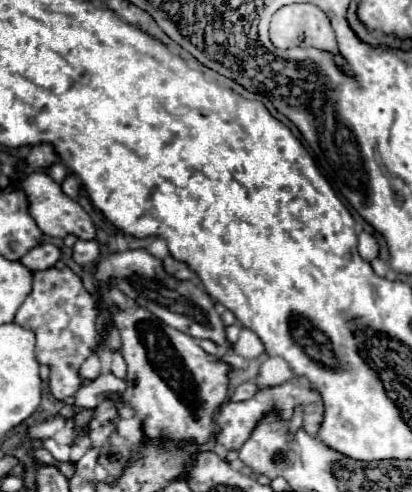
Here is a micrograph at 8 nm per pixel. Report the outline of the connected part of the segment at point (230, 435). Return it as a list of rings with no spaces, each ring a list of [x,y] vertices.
[[[281,384],[281,386],[273,386],[273,388],[265,388],[265,390],[259,390],[253,398],[245,400],[245,402],[227,402],[223,404],[219,416],[217,416],[217,444],[225,446],[227,450],[239,450],[243,446],[243,442],[249,438],[249,434],[253,432],[255,424],[267,414],[267,412],[273,412],[277,410],[285,420],[291,418],[293,414],[293,408],[295,404],[303,404],[305,406],[305,418],[303,418],[303,428],[309,432],[309,434],[317,434],[319,430],[319,422],[321,422],[321,400],[319,400],[319,394],[311,388],[297,388],[295,384]]]

